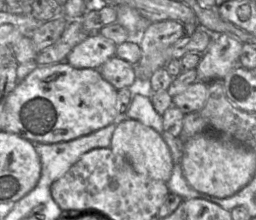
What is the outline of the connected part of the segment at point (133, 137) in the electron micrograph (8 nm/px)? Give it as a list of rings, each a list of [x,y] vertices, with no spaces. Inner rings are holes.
[[[118,116],[110,149],[124,157],[139,174],[167,182],[172,174],[171,152],[162,137],[139,121]]]

